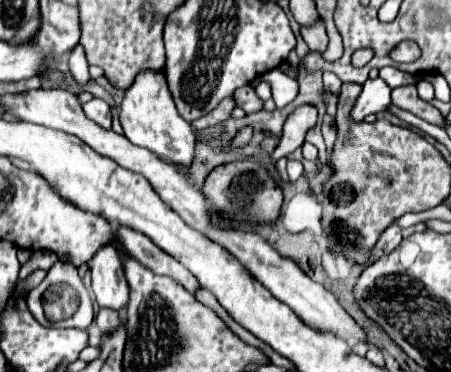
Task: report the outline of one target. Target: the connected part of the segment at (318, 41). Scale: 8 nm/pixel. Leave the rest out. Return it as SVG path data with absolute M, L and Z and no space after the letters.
M318 18L310 26L302 26L300 34L306 40L306 44L310 46L310 50L318 50L318 52L326 50L326 46L328 46L328 34L326 34L326 26L324 26L322 18Z

